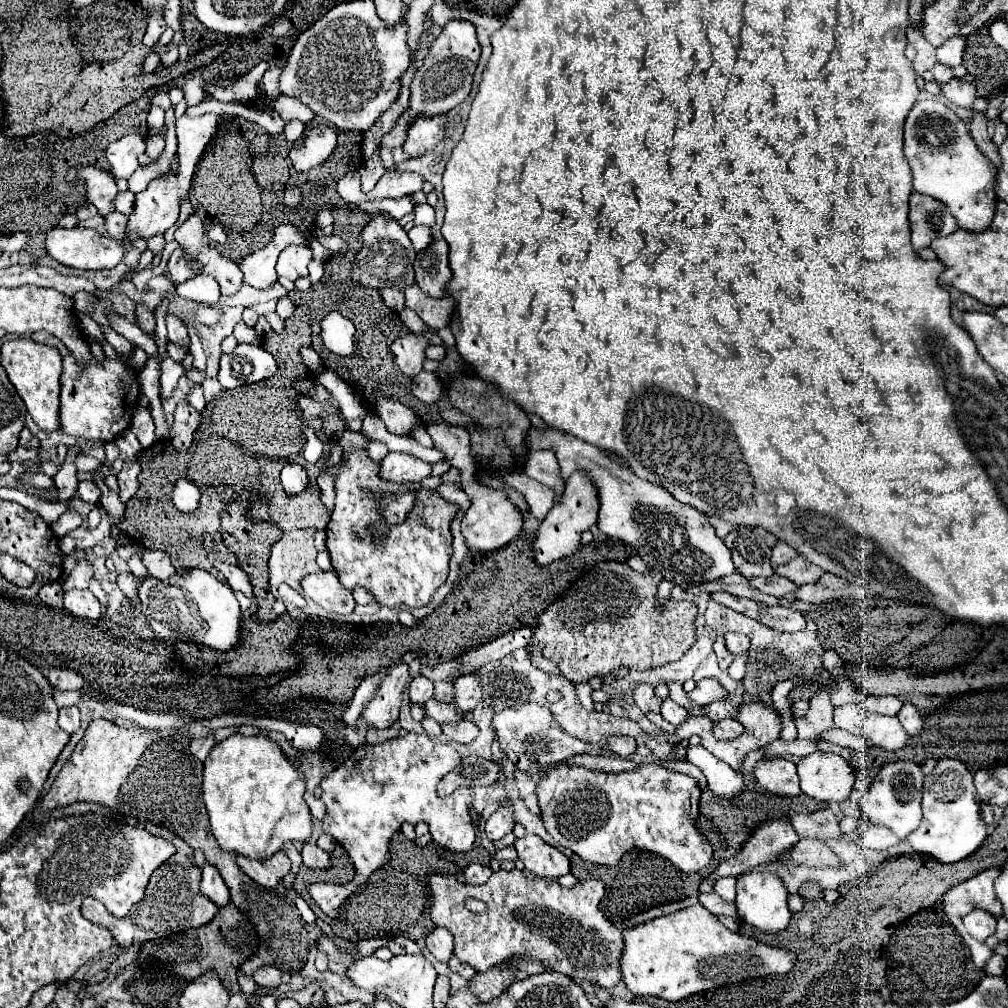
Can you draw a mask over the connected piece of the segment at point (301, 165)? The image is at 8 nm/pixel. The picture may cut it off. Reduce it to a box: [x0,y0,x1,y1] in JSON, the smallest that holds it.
[289,125,337,171]

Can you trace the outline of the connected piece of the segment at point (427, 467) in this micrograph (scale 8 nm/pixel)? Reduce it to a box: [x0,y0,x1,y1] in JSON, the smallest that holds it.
[381,453,431,483]

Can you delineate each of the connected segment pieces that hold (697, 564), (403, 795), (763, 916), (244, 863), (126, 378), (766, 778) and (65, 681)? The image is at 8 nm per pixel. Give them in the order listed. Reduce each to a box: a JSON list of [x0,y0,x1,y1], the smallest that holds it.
[[525,427,735,589],[309,733,475,919],[735,871,791,933],[237,851,291,889],[31,331,141,441],[753,757,801,797],[47,667,83,691]]

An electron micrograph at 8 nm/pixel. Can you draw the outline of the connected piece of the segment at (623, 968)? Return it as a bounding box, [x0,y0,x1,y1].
[619,905,795,1001]

